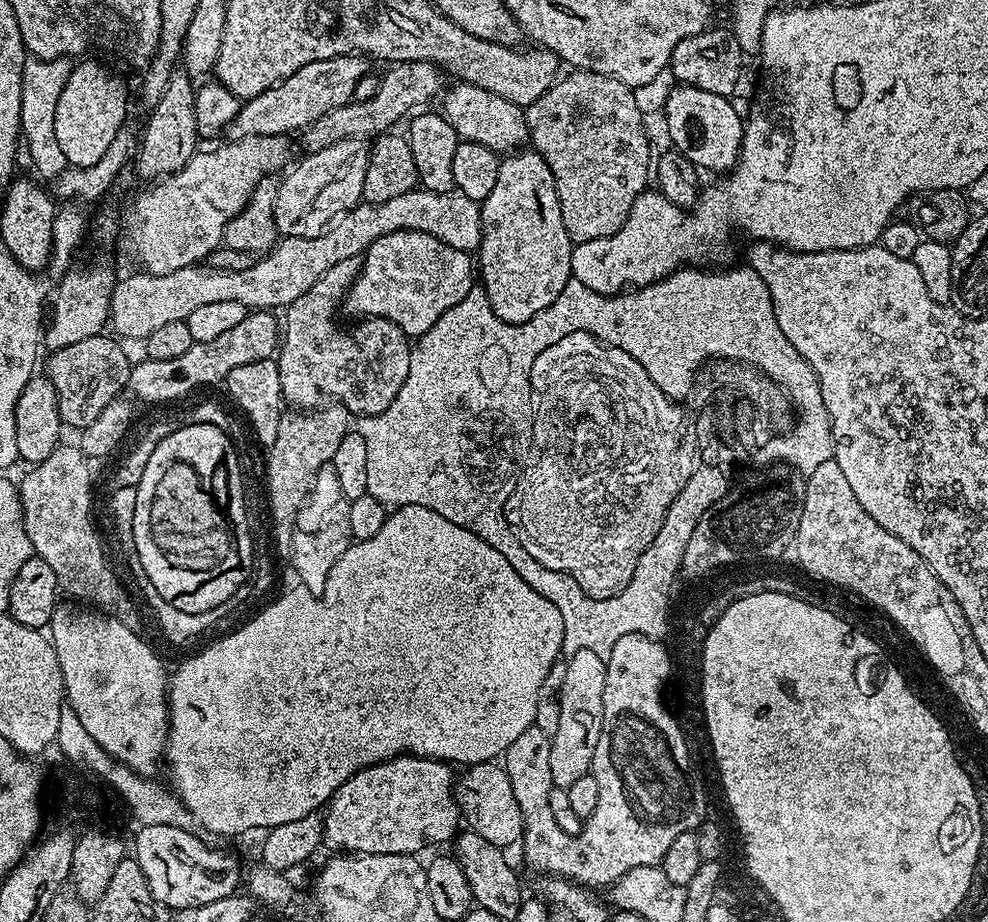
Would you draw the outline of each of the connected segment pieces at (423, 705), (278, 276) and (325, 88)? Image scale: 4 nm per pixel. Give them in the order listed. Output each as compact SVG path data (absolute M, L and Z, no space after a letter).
M402 506L395 509L386 518L382 530L378 530L378 534L374 534L374 538L366 538L349 544L347 550L342 554L342 558L338 558L338 562L334 562L334 570L330 570L330 578L326 578L324 593L320 596L310 594L310 590L306 590L303 586L295 587L289 592L282 593L273 604L266 605L253 620L248 620L241 628L234 629L229 636L224 636L221 640L206 645L201 652L196 652L189 660L182 661L177 666L176 673L173 671L170 676L166 768L168 764L168 772L172 775L173 785L171 784L171 787L186 806L186 810L190 810L190 814L194 814L197 825L210 830L218 838L240 836L243 832L254 831L255 828L270 830L274 826L283 826L285 822L298 822L298 818L306 818L306 814L311 812L320 812L322 806L327 805L328 799L338 790L338 786L342 786L342 782L346 782L351 776L358 774L358 770L369 768L383 760L393 760L395 756L405 754L425 756L431 760L445 761L452 766L487 764L503 757L510 742L514 742L514 738L518 738L518 734L522 734L522 730L533 727L543 682L546 681L550 668L561 659L564 652L564 627L562 626L562 614L558 614L558 606L554 606L554 602L542 598L542 594L538 594L538 590L534 590L534 586L526 586L526 582L522 582L522 574L518 574L518 570L514 570L514 566L510 566L510 562L506 562L506 558L502 558L502 554L498 554L498 550L494 550L494 546L490 546L485 540L478 538L478 534L450 522L450 518L442 518L442 514L434 514L434 510L426 510L426 506Z
M415 187L411 192L398 194L398 198L390 198L390 202L378 202L370 204L361 202L355 208L344 213L339 220L331 226L319 232L314 238L283 237L271 252L253 259L252 264L246 270L222 270L211 266L193 266L174 270L174 274L158 274L152 276L149 272L136 270L133 276L117 279L112 291L112 312L110 315L111 327L116 327L115 335L120 338L129 336L132 340L143 342L147 340L154 330L166 326L170 322L187 320L194 310L213 302L242 302L242 306L249 310L279 310L287 309L294 298L302 298L310 286L330 266L335 266L345 258L363 256L370 245L386 234L394 234L398 230L410 230L430 234L438 238L438 242L446 242L446 246L454 246L454 250L462 250L469 254L475 253L482 242L482 214L480 204L477 201L466 198L461 192L431 192L422 187Z
M357 54L335 56L322 62L310 62L310 66L302 66L302 70L290 74L290 78L282 83L241 103L240 112L230 129L231 139L241 140L244 136L282 136L296 131L299 133L322 118L322 114L349 103L354 94L354 86L370 72L368 64L370 65L369 57Z

